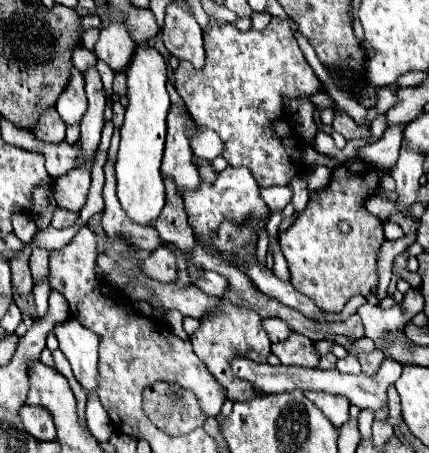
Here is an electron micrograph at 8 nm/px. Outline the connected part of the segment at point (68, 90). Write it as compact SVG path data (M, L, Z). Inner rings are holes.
M72 66L70 80L56 102L56 110L66 124L74 124L74 122L80 122L86 108L88 108L88 102L84 94L84 78L80 70Z

